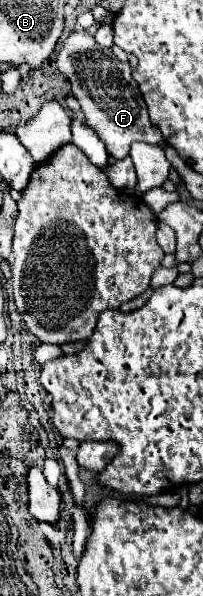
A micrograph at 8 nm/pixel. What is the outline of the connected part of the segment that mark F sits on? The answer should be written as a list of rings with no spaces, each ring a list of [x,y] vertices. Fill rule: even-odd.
[[[85,30],[73,32],[63,42],[63,48],[57,56],[57,68],[73,84],[71,92],[81,104],[85,122],[99,134],[111,156],[115,156],[117,160],[125,158],[135,140],[147,144],[161,144],[163,134],[149,120],[147,104],[141,96],[137,82],[131,76],[129,64],[119,62],[109,48],[101,48],[95,38],[89,36]]]

